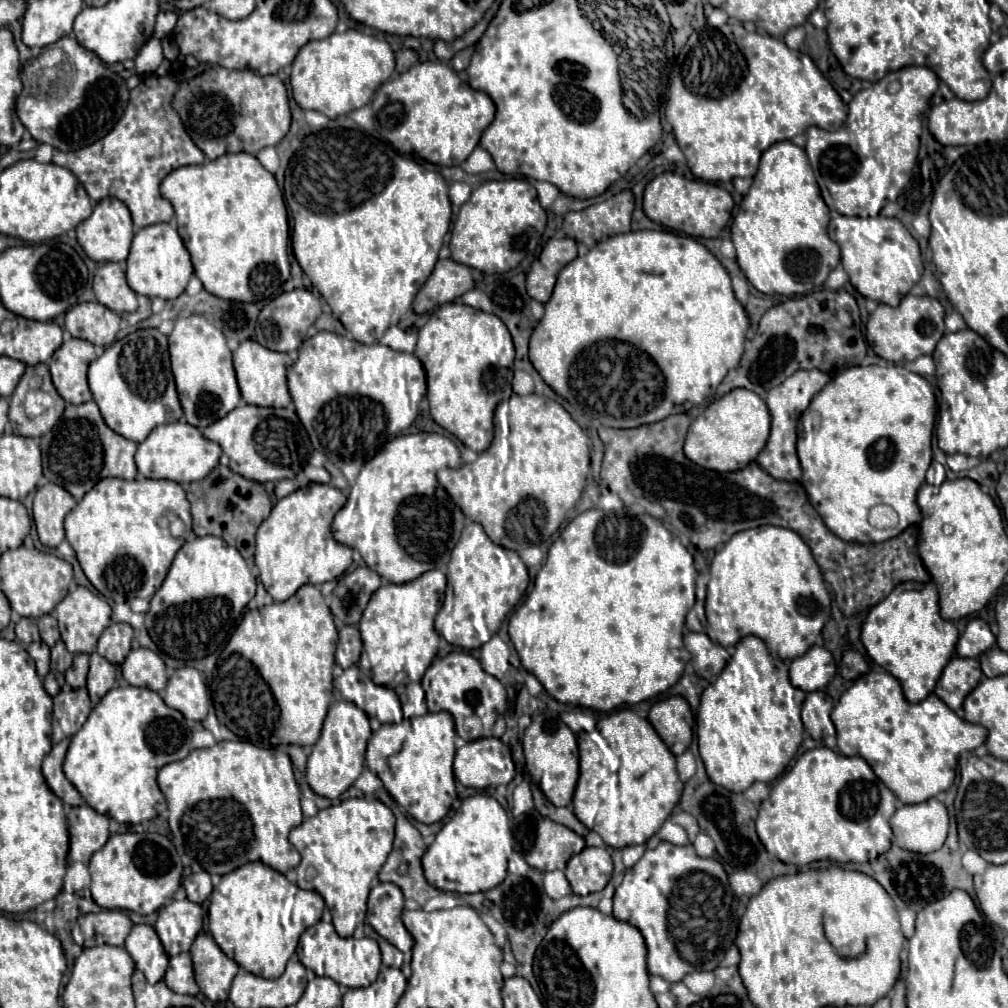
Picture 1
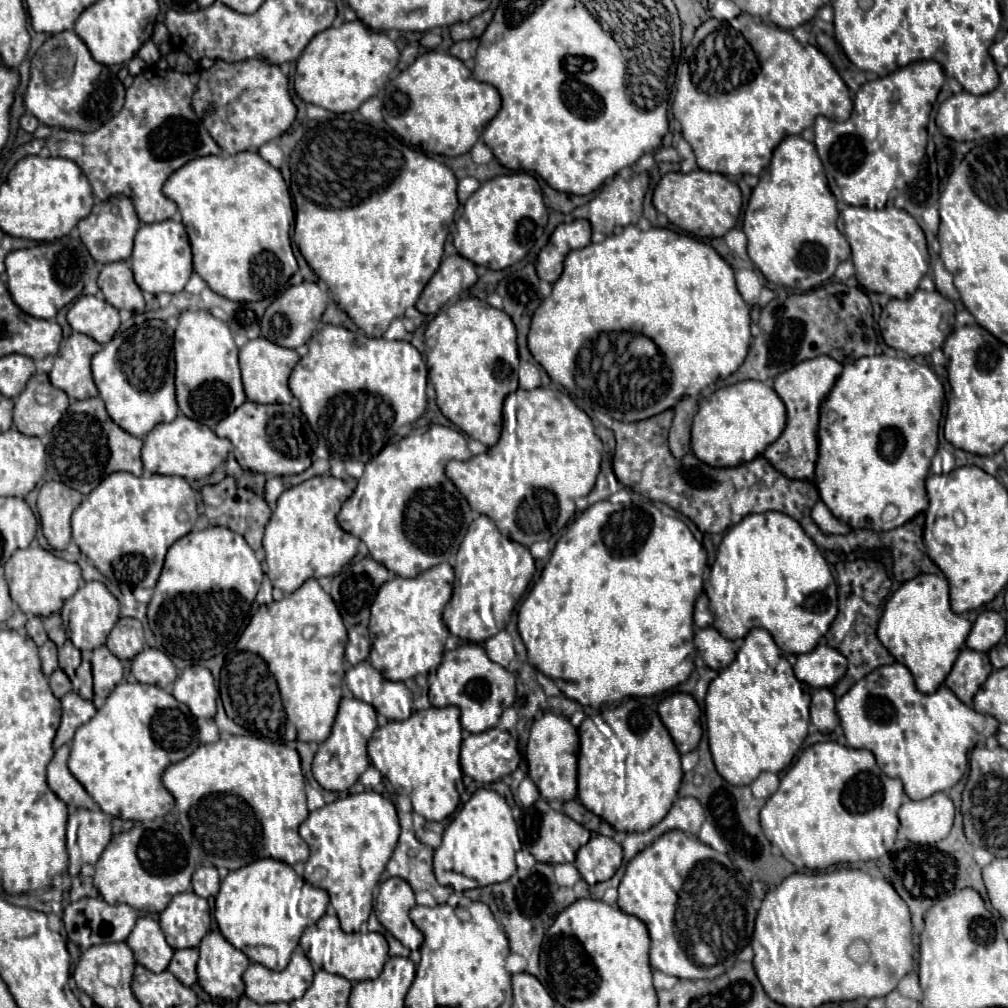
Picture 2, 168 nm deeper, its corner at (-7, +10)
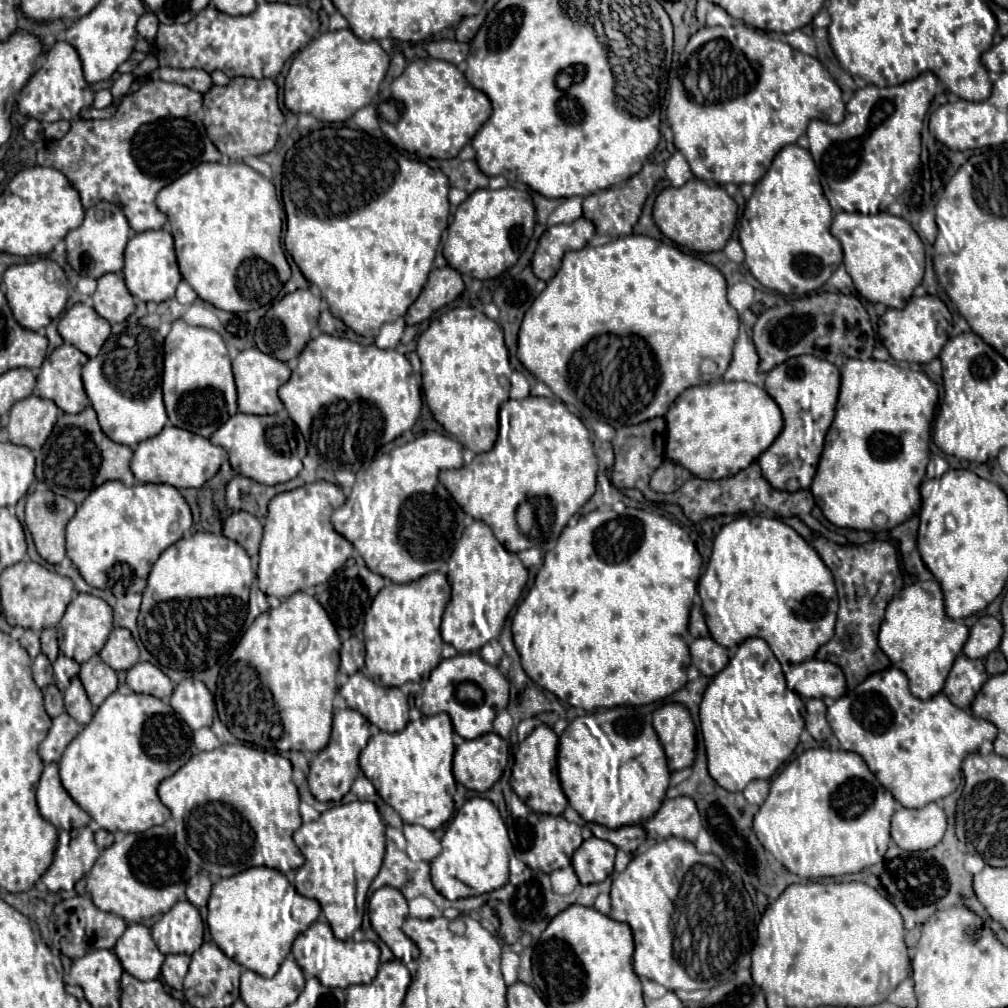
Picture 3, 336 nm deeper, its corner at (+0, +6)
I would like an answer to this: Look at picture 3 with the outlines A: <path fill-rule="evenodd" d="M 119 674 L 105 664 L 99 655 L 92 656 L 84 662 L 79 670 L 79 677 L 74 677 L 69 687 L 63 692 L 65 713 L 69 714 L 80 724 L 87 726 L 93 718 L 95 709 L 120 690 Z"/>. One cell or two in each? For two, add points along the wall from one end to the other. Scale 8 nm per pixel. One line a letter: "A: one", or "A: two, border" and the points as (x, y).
A: two, border (79, 677), (78, 679), (94, 709)

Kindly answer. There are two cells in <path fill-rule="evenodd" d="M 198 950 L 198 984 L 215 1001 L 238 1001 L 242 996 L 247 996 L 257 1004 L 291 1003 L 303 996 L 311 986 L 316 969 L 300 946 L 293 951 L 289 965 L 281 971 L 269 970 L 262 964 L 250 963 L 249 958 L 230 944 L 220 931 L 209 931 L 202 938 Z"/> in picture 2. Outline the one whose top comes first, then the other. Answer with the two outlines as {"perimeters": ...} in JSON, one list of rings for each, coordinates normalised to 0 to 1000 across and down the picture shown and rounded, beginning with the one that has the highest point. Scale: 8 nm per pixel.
{"perimeters":[[[[207,924],[196,939],[197,952],[195,953],[196,976],[209,987],[213,993],[236,993],[242,988],[240,967],[248,958],[248,953],[241,944],[235,942],[231,937],[221,930],[218,924]]],[[[298,938],[291,943],[287,957],[279,963],[248,955],[240,967],[242,988],[255,996],[289,995],[309,978],[313,961]]]]}

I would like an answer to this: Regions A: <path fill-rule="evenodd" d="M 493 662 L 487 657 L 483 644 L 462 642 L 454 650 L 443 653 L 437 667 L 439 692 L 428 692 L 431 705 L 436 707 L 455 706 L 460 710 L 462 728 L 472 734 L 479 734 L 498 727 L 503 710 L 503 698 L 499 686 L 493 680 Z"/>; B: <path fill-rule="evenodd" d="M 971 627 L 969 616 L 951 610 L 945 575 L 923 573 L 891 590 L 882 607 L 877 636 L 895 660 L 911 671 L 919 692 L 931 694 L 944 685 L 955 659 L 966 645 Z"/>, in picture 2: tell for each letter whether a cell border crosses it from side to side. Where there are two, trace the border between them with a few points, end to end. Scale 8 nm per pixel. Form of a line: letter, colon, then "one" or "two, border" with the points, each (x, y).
A: one
B: one

